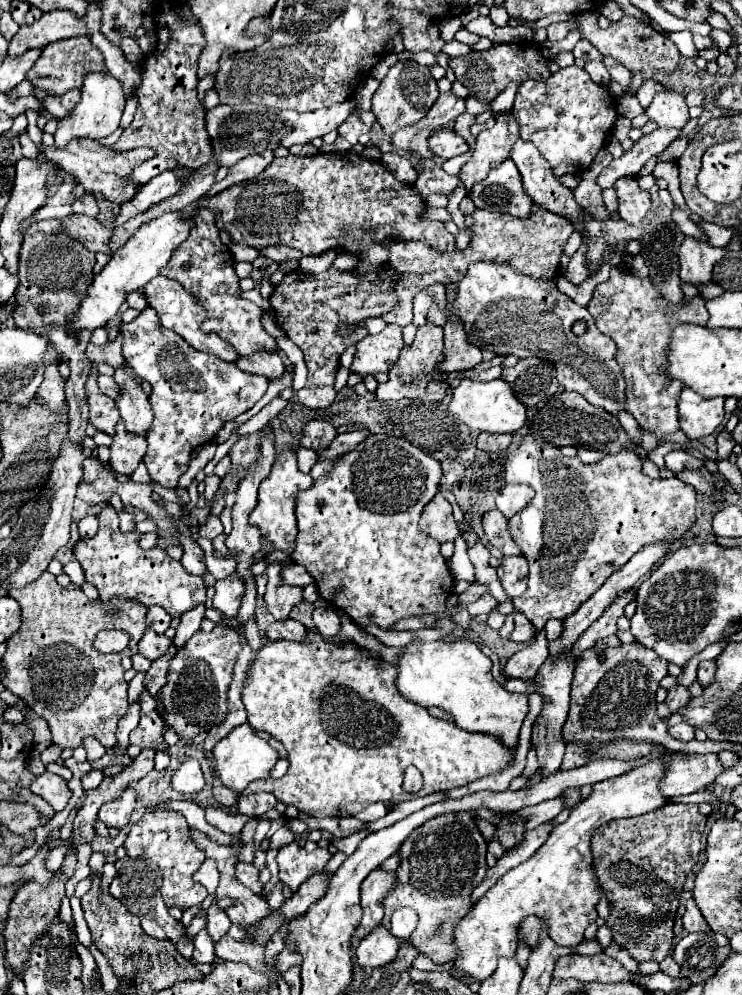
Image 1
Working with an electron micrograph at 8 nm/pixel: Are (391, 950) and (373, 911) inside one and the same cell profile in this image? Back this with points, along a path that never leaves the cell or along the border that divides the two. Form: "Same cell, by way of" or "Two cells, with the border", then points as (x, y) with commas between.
Two cells, with the border (353, 951), (361, 939), (368, 936), (376, 926), (381, 925)

